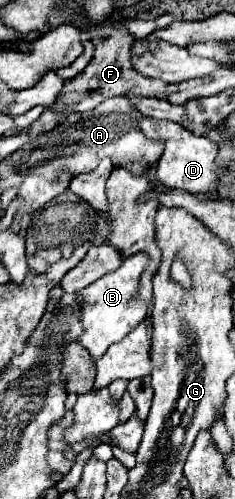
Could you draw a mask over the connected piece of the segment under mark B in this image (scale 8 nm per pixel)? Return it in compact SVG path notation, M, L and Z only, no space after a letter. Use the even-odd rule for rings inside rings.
M135 253L131 257L127 257L123 261L123 265L113 271L103 275L101 279L97 279L95 283L87 285L85 289L81 289L79 293L79 303L83 305L83 335L79 337L79 343L89 349L89 353L93 353L93 359L99 359L109 345L121 341L125 335L131 333L131 329L135 329L141 321L145 321L147 317L147 301L137 297L139 291L139 279L141 273L145 271L149 263L149 255L147 253Z

